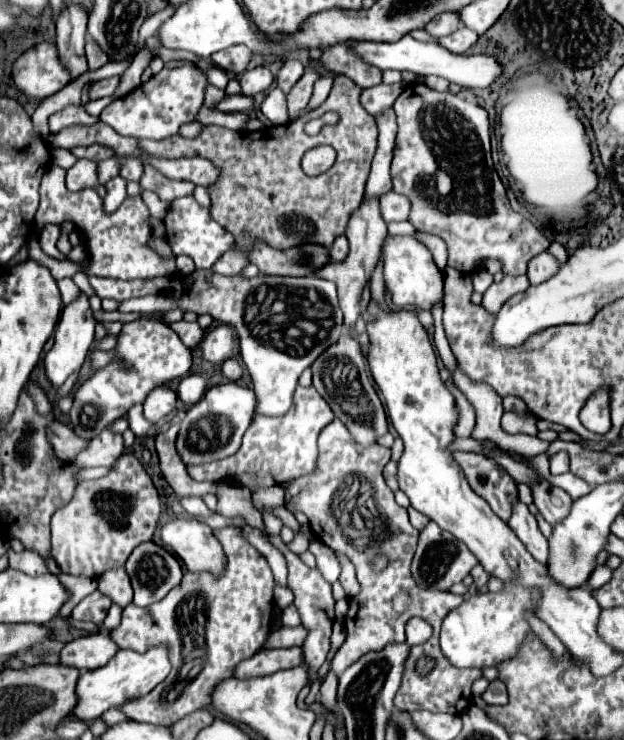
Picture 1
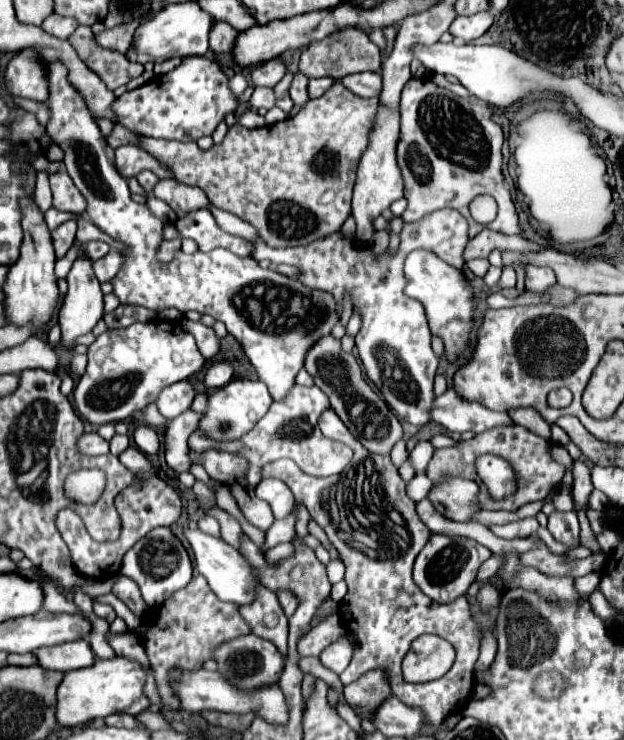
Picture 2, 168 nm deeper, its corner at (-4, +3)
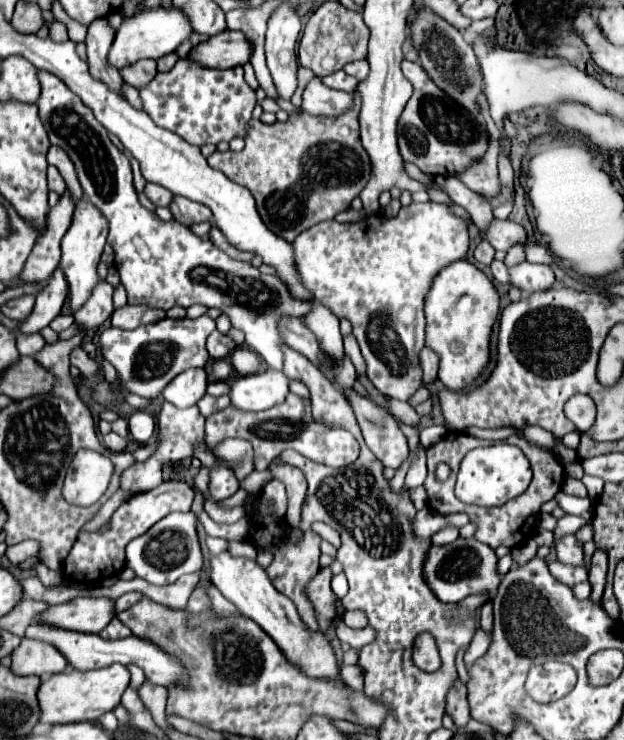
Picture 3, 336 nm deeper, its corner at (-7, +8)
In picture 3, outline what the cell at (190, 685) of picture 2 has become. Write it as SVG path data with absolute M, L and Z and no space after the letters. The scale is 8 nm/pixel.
M30 622L24 636L44 640L44 642L52 644L66 658L68 666L74 668L74 670L80 670L80 672L106 668L106 666L112 666L112 664L122 664L122 666L136 664L138 668L144 670L146 680L152 682L152 684L162 684L162 686L168 688L170 684L178 684L178 682L184 684L188 680L188 674L184 672L184 666L180 666L180 662L176 662L176 658L172 658L170 654L164 654L154 644L144 642L142 638L136 638L136 636L128 636L128 638L122 638L122 640L104 640L98 634L78 634L76 630L60 630L56 626L48 626L44 622Z

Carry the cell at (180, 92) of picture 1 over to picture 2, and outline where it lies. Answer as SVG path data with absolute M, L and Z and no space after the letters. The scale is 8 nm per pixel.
M189 57L183 63L165 73L153 77L143 87L123 93L111 105L117 123L145 137L175 139L175 141L197 141L203 135L211 135L225 113L235 113L239 107L237 99L227 87L227 77L219 65L207 57Z

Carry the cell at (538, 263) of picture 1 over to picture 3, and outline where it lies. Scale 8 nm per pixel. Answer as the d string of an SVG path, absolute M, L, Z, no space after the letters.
M522 262L518 266L508 268L508 274L510 274L510 284L520 288L522 292L540 292L552 288L554 284L554 274L546 264Z

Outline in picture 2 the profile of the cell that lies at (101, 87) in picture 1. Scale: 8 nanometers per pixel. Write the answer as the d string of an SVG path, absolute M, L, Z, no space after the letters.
M79 25L77 31L69 37L71 47L77 51L79 59L101 77L109 91L115 91L121 85L127 85L131 79L143 73L141 63L131 63L123 53L101 49L93 41L91 27Z

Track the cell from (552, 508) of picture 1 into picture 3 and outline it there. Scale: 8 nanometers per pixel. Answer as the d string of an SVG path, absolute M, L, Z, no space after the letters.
M568 534L568 536L560 538L560 542L556 546L556 552L558 552L558 562L562 562L562 564L586 566L584 552L582 552L582 542L578 542L574 534Z

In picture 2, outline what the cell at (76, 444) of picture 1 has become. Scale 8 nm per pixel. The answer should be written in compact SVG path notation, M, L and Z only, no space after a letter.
M83 433L77 439L77 449L83 455L103 455L109 453L109 443L101 439L97 433Z

